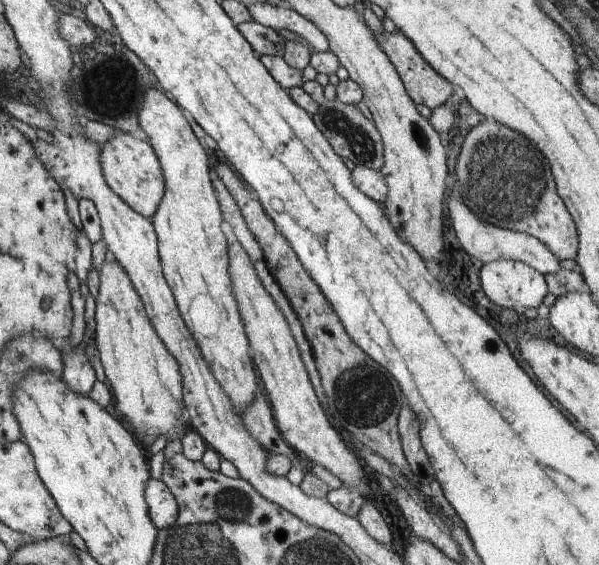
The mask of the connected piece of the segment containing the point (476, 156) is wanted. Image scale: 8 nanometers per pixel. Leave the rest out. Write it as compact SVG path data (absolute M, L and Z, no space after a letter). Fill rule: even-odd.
M495 119L485 120L474 126L464 139L456 166L455 188L468 208L485 222L538 238L559 260L576 260L578 232L572 216L555 190L551 170L543 164L543 160L543 154L539 154L537 147L531 141L527 142L527 138L519 138L519 133L509 130Z

